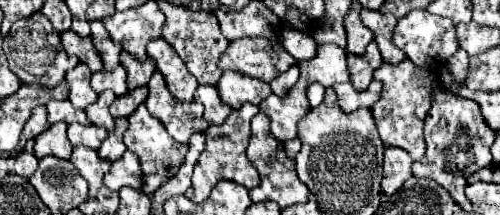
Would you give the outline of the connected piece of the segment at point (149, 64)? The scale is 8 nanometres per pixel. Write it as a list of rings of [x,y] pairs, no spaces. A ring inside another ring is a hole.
[[[126,52],[120,54],[120,64],[128,72],[128,90],[136,90],[140,86],[146,86],[150,76],[156,70],[152,58],[148,58],[146,62],[134,62],[134,58],[130,58],[130,54],[126,54]]]

